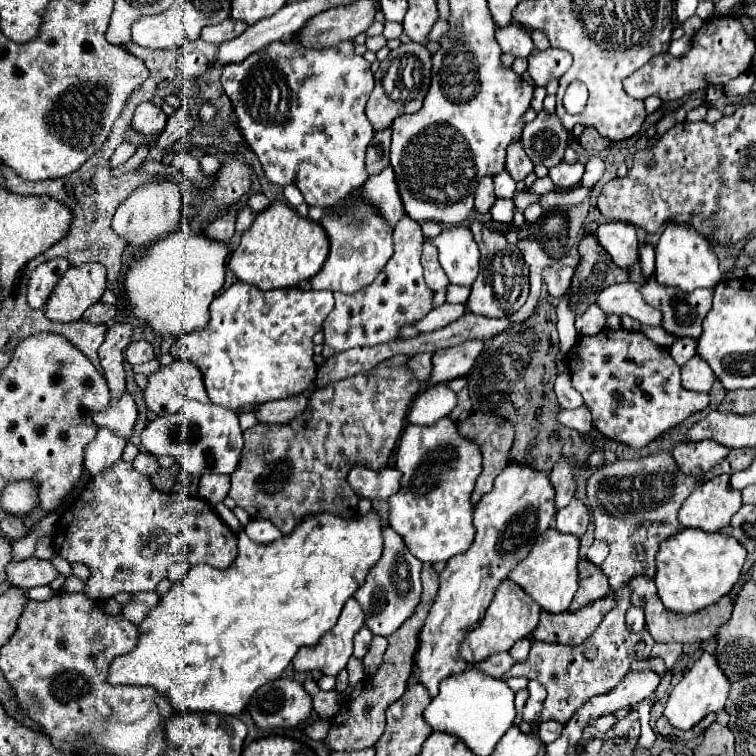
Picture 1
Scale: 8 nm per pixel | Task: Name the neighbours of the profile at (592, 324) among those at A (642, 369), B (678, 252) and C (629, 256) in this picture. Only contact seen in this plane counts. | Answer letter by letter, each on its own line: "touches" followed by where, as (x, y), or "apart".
A: touches (594, 334)
B: apart
C: apart

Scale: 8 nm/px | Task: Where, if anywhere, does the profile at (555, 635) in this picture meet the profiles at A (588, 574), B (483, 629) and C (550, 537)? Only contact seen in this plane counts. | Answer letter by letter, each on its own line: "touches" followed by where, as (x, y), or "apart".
A: touches (589, 603)
B: touches (537, 623)
C: touches (554, 613)

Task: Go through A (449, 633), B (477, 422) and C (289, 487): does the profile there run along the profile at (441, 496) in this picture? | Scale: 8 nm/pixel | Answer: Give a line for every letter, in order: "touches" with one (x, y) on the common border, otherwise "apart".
A: touches (472, 540)
B: touches (481, 460)
C: touches (397, 443)

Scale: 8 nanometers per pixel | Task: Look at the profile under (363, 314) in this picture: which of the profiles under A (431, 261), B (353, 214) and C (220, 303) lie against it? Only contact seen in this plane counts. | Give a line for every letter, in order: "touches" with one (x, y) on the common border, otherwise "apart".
A: touches (423, 271)
B: touches (376, 274)
C: touches (329, 313)

